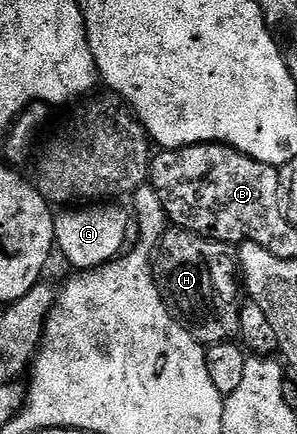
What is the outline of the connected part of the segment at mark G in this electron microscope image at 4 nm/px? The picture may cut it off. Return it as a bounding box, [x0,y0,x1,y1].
[54,204,132,272]

